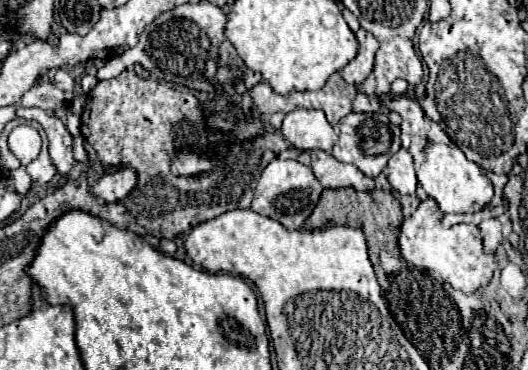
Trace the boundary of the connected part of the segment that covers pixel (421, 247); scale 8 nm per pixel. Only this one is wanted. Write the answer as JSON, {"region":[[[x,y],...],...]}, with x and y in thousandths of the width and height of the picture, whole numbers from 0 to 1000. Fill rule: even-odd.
{"region":[[[820,538],[797,543],[790,570],[778,586],[771,586],[759,608],[759,635],[756,635],[759,689],[771,711],[778,711],[786,722],[828,732],[835,743],[835,754],[847,759],[862,781],[873,781],[881,792],[903,786],[907,776],[926,765],[926,754],[941,722],[938,695],[919,684],[907,619],[900,608],[869,603],[858,614],[839,614],[835,586],[839,586],[839,576],[831,570],[831,559]]]}

